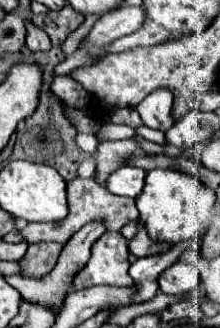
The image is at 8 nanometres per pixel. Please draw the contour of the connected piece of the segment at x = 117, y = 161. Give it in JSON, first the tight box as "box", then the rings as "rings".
{"box":[95,139,141,185],"rings":[[[125,139],[118,141],[101,141],[97,147],[95,163],[97,163],[97,181],[101,185],[105,185],[105,179],[109,173],[113,173],[117,167],[121,167],[123,159],[129,157],[131,153],[135,153],[137,149],[141,149],[139,143],[135,139]]]}

